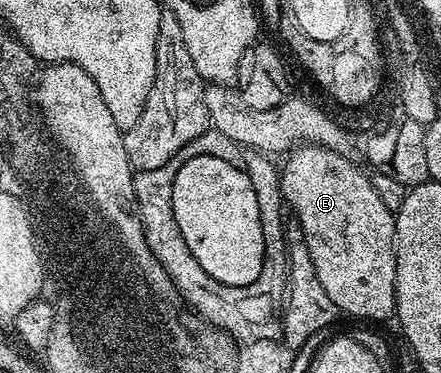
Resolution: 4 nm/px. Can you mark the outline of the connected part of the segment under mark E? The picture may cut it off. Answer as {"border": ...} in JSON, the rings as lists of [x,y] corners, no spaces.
{"border":[[[312,144],[298,145],[285,160],[280,171],[281,194],[288,209],[297,213],[300,237],[309,249],[323,292],[335,300],[342,315],[366,318],[369,324],[392,319],[397,309],[397,220],[387,204],[377,210],[379,198],[359,200],[359,196],[379,196],[372,177],[348,162],[346,155]]]}

